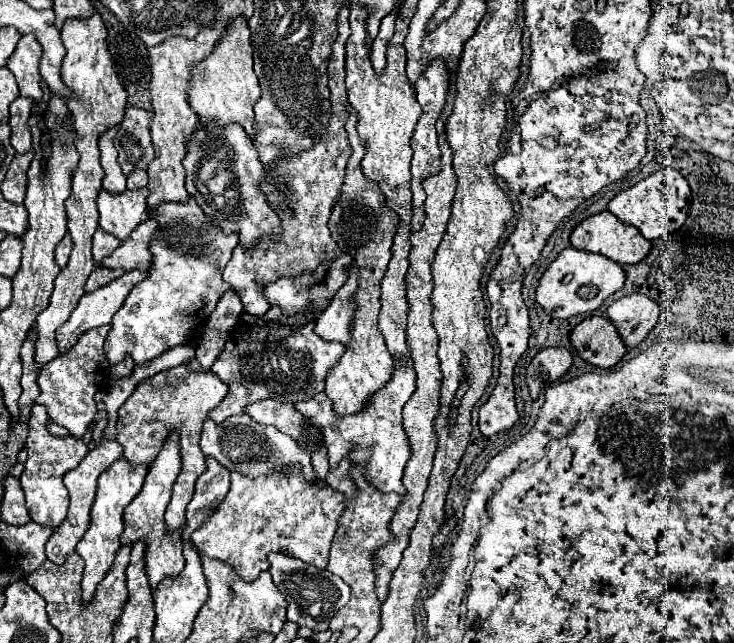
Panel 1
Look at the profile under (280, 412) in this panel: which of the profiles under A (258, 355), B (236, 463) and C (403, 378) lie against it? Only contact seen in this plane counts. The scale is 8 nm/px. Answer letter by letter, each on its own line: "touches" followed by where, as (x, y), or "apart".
A: touches (265, 399)
B: touches (270, 425)
C: touches (298, 410)

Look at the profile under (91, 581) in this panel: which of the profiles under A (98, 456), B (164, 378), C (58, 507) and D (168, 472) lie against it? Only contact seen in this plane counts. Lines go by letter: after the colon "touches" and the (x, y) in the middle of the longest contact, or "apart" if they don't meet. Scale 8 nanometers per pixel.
A: touches (94, 500)
B: touches (134, 465)
C: apart
D: touches (129, 504)

